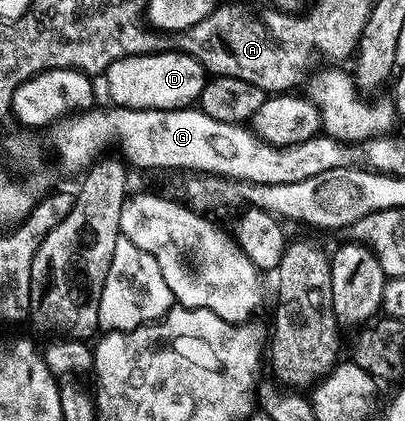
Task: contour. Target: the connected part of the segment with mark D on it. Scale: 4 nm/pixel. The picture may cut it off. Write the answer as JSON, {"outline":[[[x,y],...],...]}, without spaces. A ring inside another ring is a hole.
{"outline":[[[128,54],[109,64],[105,71],[107,94],[117,106],[130,110],[178,110],[198,103],[209,75],[200,62],[188,54]]]}

